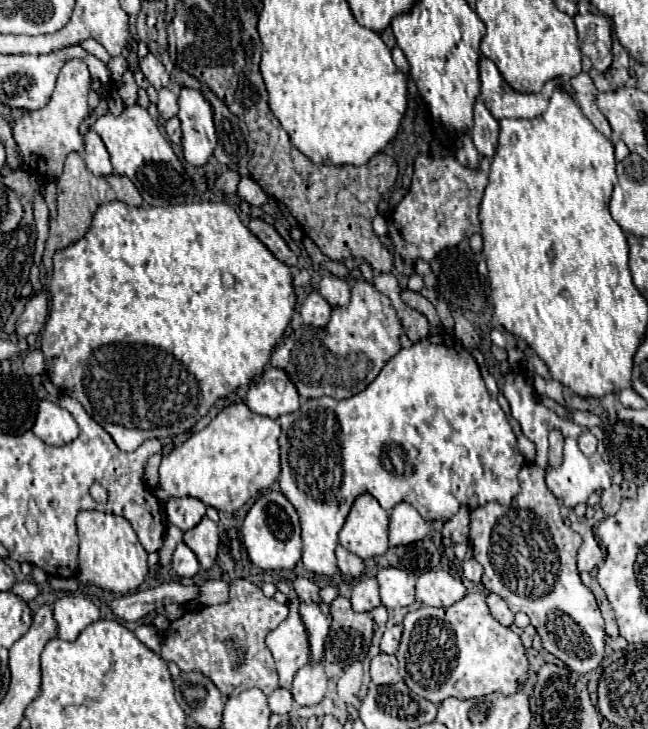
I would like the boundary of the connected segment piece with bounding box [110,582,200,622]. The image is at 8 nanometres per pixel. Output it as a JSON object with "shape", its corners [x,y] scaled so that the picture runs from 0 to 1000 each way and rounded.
{"shape":[[[253,798],[241,807],[207,812],[198,818],[182,818],[173,823],[173,837],[182,848],[194,853],[210,853],[231,840],[250,837],[259,829],[287,829],[309,815],[309,804],[302,801],[278,801],[278,798]]]}

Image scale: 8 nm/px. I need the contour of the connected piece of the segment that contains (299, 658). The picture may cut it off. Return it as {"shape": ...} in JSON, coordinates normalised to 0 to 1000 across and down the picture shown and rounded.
{"shape":[[[460,820],[444,826],[444,848],[410,872],[410,886],[423,900],[426,922],[432,927],[432,941],[448,947],[454,925],[478,908],[478,894],[472,889],[472,864],[460,845]]]}

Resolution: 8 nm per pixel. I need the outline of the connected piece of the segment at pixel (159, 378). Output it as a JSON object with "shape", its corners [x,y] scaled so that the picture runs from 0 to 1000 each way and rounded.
{"shape":[[[176,274],[151,283],[133,324],[83,348],[77,401],[77,433],[65,455],[65,486],[71,491],[74,521],[93,535],[120,546],[133,565],[145,571],[145,576],[173,598],[176,609],[191,620],[210,617],[228,601],[256,604],[284,590],[293,590],[336,546],[361,540],[367,532],[386,527],[386,521],[401,516],[417,494],[423,475],[435,466],[457,417],[448,368],[426,357],[420,346],[370,305],[364,288],[346,277],[296,277],[256,285],[207,285],[185,274]]]}

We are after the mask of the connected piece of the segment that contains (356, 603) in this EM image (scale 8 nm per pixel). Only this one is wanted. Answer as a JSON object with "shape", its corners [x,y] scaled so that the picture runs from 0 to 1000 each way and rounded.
{"shape":[[[559,790],[543,807],[543,834],[549,840],[571,840],[586,829],[583,798],[574,790]]]}

